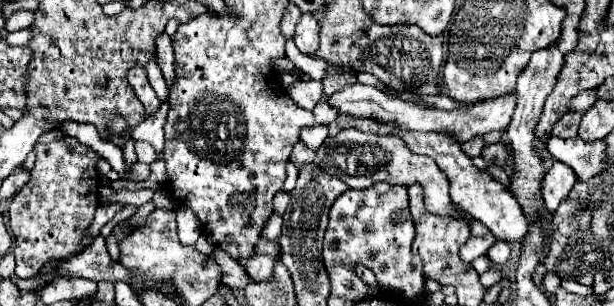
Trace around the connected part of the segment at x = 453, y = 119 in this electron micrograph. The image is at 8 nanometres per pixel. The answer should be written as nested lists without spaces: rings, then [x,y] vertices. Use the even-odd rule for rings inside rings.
[[[353,84],[353,86],[345,86],[343,90],[335,92],[329,98],[329,104],[335,106],[335,110],[343,112],[343,114],[355,114],[355,116],[365,116],[371,118],[371,114],[375,114],[375,118],[379,118],[381,122],[397,122],[403,128],[409,130],[421,130],[421,132],[455,132],[459,142],[467,142],[475,136],[483,136],[491,130],[507,130],[513,110],[515,110],[515,94],[507,94],[507,96],[499,96],[499,98],[491,98],[487,102],[477,102],[477,104],[469,104],[469,106],[459,106],[457,110],[437,110],[437,108],[421,108],[413,102],[403,102],[399,98],[393,98],[385,92],[381,92],[375,86],[363,86],[363,84]]]

